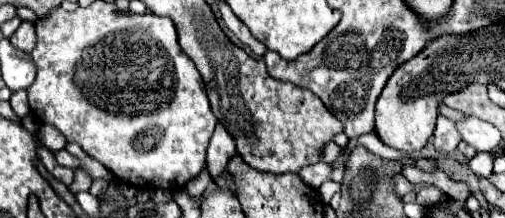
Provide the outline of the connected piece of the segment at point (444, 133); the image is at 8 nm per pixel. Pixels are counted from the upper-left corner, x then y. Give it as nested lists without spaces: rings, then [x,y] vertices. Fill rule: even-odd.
[[[439,115],[433,139],[435,139],[435,149],[437,151],[443,151],[443,153],[455,151],[457,145],[459,145],[459,141],[461,141],[461,135],[459,135],[459,131],[455,127],[455,121]]]

